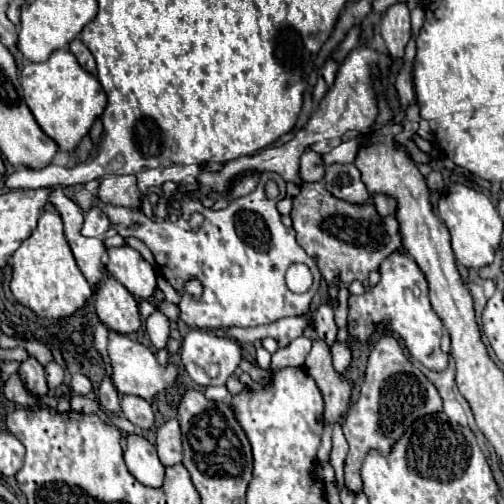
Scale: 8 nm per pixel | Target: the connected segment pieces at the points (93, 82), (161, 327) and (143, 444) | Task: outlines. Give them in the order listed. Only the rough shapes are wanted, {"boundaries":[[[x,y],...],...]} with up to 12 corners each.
{"boundaries":[[[70,50],[22,68],[36,122],[64,152],[106,108]],[[156,310],[146,320],[146,332],[156,350],[166,348],[170,320]],[[142,434],[126,438],[124,460],[144,486],[162,486],[164,466]]]}

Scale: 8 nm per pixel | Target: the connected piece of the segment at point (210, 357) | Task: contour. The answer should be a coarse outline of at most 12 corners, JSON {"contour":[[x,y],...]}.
{"contour":[[190,330],[180,356],[192,382],[226,384],[242,360],[236,340]]}

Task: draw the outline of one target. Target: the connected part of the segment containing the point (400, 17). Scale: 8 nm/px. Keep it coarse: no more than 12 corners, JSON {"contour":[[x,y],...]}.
{"contour":[[390,6],[380,26],[392,58],[412,38],[410,8]]}

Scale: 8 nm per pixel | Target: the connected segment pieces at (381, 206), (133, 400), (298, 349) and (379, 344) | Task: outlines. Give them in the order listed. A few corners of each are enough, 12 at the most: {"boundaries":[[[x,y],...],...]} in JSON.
{"boundaries":[[[374,196],[376,212],[382,218],[394,214],[392,198]],[[122,396],[124,416],[140,430],[154,426],[154,410],[140,396]],[[296,338],[272,354],[268,372],[302,366],[312,338]],[[382,334],[360,398],[342,420],[346,488],[362,492],[370,450],[390,454],[436,386]]]}

